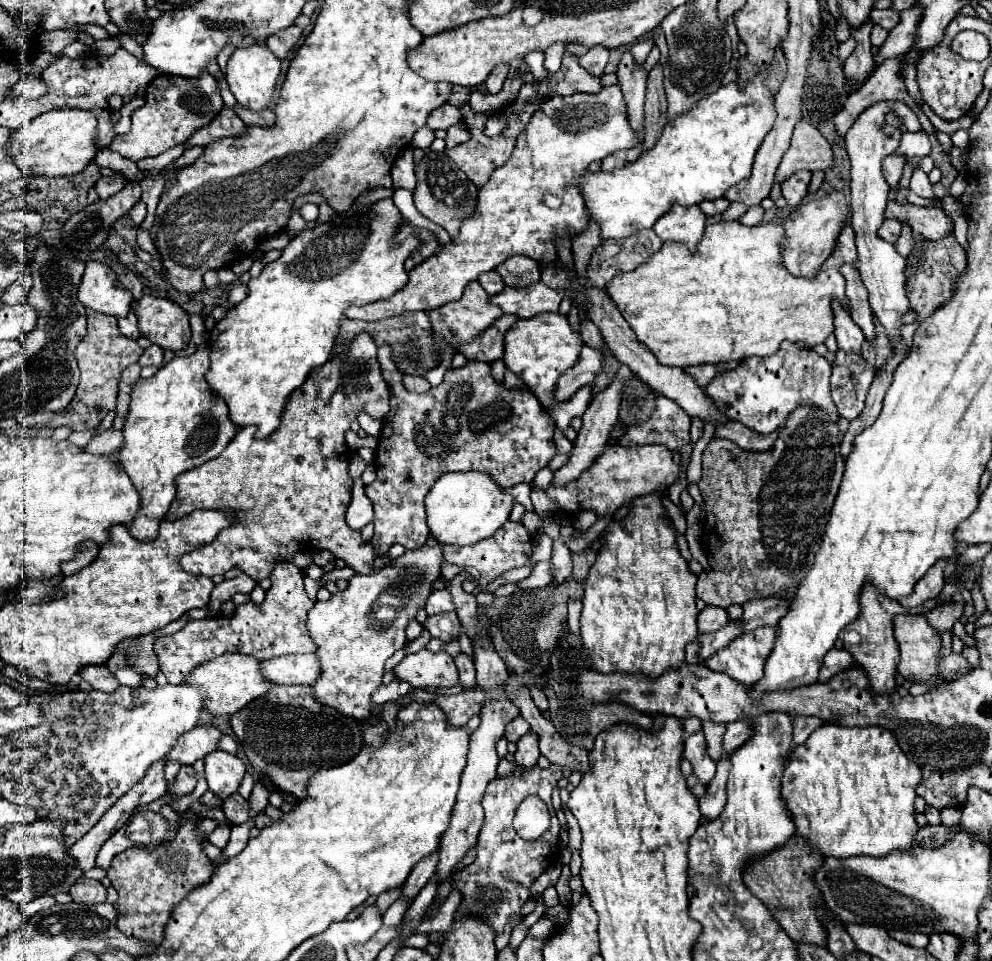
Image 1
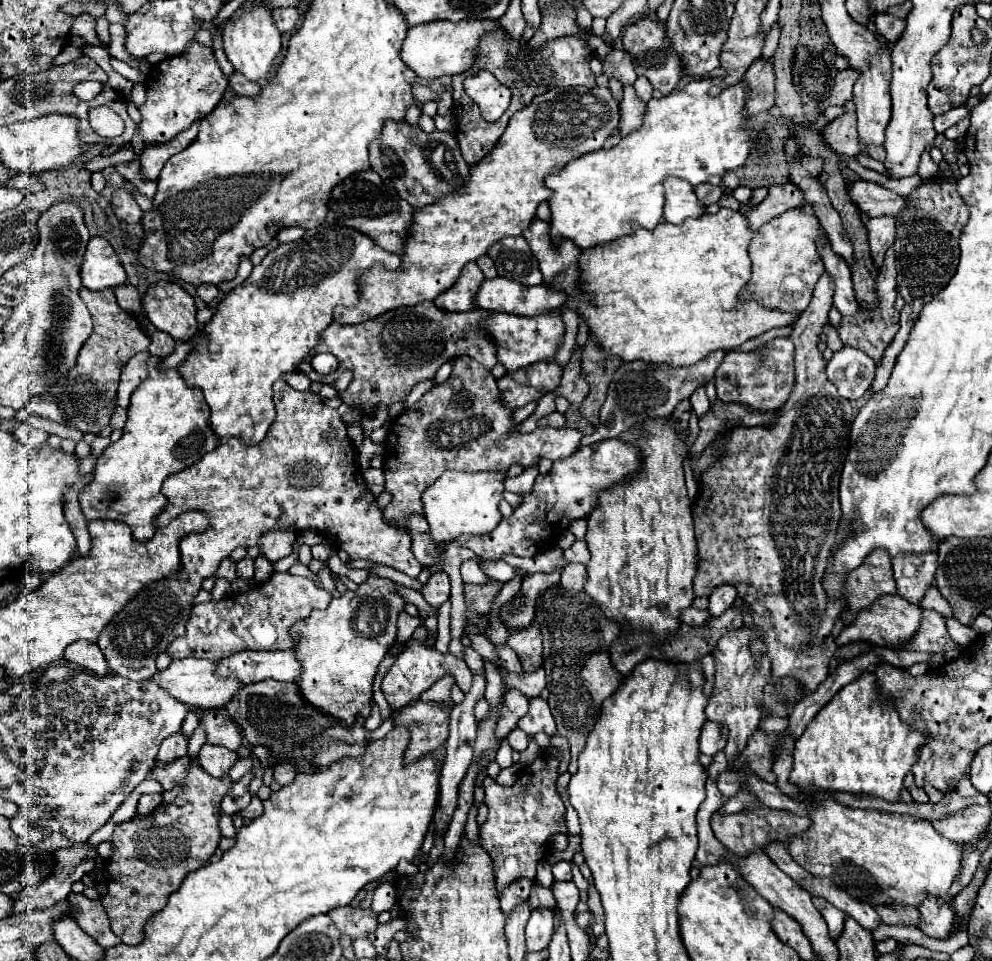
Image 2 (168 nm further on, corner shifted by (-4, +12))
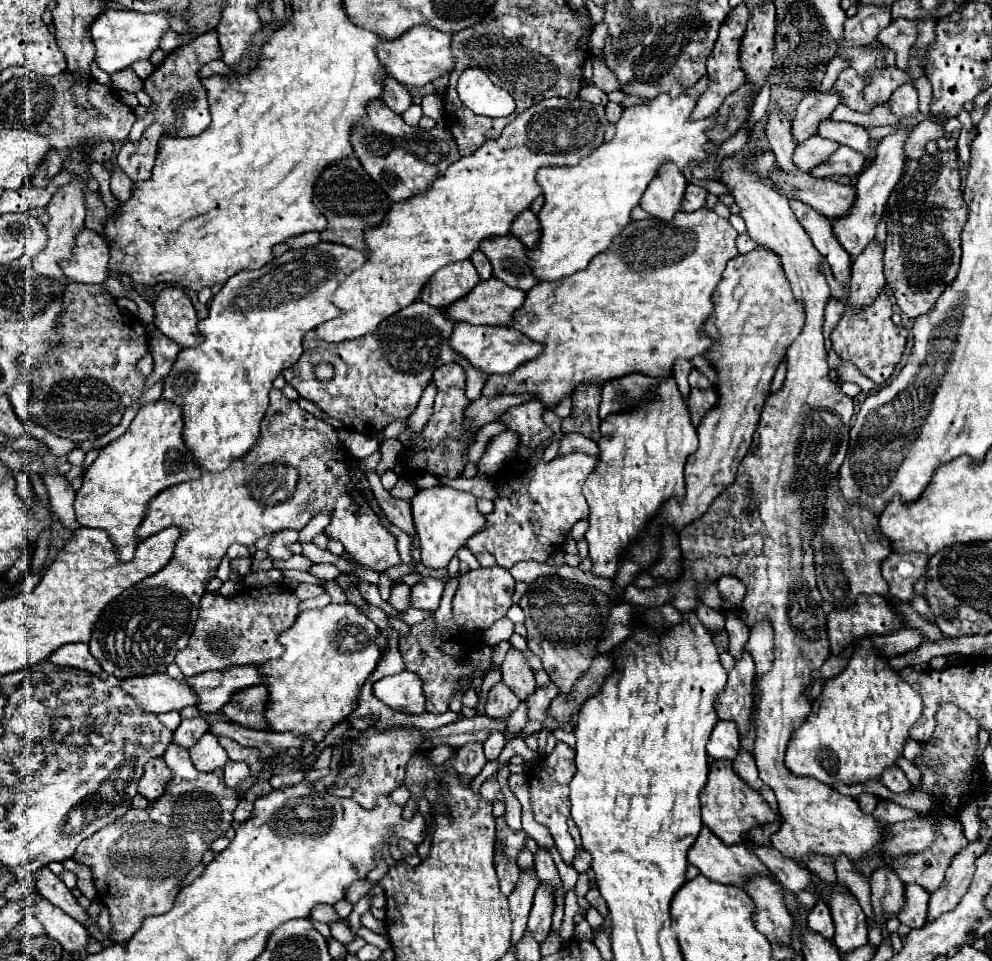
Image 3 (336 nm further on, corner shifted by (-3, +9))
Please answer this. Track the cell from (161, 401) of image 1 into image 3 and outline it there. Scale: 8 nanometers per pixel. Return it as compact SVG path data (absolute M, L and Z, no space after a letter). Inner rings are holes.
M156 400L144 404L128 430L104 446L84 474L82 488L76 492L76 520L86 528L104 528L114 540L120 560L134 558L138 546L136 530L146 516L148 502L168 486L200 476L200 468L182 438L182 410L174 402Z

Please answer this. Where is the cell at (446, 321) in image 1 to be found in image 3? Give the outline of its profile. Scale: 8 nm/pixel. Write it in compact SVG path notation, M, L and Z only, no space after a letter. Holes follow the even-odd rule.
M470 260L454 262L452 266L446 266L432 276L432 280L424 286L420 298L428 306L448 308L456 300L464 298L478 282L480 276Z

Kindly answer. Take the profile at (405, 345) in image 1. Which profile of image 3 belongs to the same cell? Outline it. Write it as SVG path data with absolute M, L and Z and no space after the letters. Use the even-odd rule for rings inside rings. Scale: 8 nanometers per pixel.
M418 300L396 312L392 318L380 322L376 332L366 334L364 338L348 342L320 342L314 330L308 332L302 342L304 354L282 374L302 398L312 400L330 418L342 420L346 428L364 436L376 436L376 432L382 432L392 420L408 418L414 412L422 390L430 384L434 370L442 364L462 364L468 376L468 398L476 400L482 394L488 374L476 370L464 356L450 348L452 330L454 322L446 318L444 312ZM320 362L334 364L336 372L330 382L314 380L314 366Z

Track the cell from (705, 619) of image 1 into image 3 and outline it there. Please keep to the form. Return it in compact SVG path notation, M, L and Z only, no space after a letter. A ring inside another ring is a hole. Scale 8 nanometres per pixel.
M722 576L718 582L718 592L720 592L720 598L722 598L722 604L724 608L736 608L740 606L744 594L746 594L746 588L742 586L742 582L734 576Z

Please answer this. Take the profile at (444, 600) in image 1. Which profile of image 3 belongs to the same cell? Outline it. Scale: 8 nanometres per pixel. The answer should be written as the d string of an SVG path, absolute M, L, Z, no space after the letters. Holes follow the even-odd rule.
M424 578L416 586L412 586L412 596L410 596L412 606L434 612L438 608L438 604L440 604L444 584L446 582L440 580L440 578Z

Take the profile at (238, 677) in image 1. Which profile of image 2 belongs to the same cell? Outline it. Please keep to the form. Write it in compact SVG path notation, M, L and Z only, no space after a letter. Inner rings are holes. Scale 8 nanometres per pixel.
M177 659L171 661L169 669L163 669L155 675L155 681L161 689L165 689L171 697L175 697L181 703L187 703L189 707L199 709L221 709L229 699L241 689L239 683L233 683L233 679L217 679L213 671L217 669L217 663L209 663L207 659Z

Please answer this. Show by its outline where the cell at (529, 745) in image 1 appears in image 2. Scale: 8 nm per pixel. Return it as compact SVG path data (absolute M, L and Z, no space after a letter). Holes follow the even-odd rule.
M533 697L529 699L529 711L525 717L519 719L517 727L521 731L525 731L529 737L533 737L535 733L543 731L543 733L549 733L549 735L555 735L557 729L555 729L555 719L551 715L551 709L547 705L545 699L541 697Z

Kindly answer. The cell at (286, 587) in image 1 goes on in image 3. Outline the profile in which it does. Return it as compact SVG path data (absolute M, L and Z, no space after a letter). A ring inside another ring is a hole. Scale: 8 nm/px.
M282 586L242 588L238 594L228 598L206 592L202 596L200 614L188 646L180 650L174 660L188 678L208 670L224 670L232 664L256 664L280 658L280 654L284 654L284 646L278 642L278 636L294 624L300 604L302 600L294 590L286 590Z

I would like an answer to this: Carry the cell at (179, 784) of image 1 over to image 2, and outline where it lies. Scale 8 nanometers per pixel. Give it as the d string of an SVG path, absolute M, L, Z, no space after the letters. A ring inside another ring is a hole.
M185 757L185 759L175 759L171 763L155 763L153 767L153 779L165 789L173 789L177 783L181 783L181 779L185 779L185 771L189 769L189 763L191 759Z

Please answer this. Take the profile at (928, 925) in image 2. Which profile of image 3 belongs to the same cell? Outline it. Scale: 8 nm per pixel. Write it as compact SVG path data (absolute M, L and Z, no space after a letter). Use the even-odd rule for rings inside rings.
M908 884L904 894L906 894L906 906L900 912L898 920L910 928L922 928L928 918L930 894L918 884Z

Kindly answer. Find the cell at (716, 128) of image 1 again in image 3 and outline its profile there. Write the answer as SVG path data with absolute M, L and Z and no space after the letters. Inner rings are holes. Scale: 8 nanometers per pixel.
M684 90L678 98L672 98L672 96L668 96L668 94L660 94L660 96L656 96L650 104L626 108L624 114L622 114L622 118L620 118L618 124L616 124L616 136L614 136L610 142L604 142L596 152L592 152L592 154L586 156L584 160L580 160L576 166L562 166L562 168L560 168L560 166L554 166L554 168L540 168L540 170L538 170L536 182L538 182L540 188L544 190L544 200L546 200L544 206L542 206L542 210L540 210L540 214L538 214L538 220L540 220L540 224L542 224L542 238L540 238L540 246L538 246L536 250L532 250L528 256L532 258L532 270L536 272L536 276L538 276L540 280L552 282L552 280L570 276L570 274L574 274L574 272L578 272L578 270L584 270L584 268L588 266L588 262L590 262L596 254L602 254L604 250L608 250L608 246L612 246L612 238L616 238L618 234L622 234L622 230L632 222L630 212L640 204L640 198L642 198L644 190L648 188L648 184L652 182L652 178L656 178L660 166L672 162L672 164L676 164L680 170L684 170L690 162L702 164L702 162L708 160L708 152L704 150L704 144L708 142L706 132L708 132L708 130L712 128L712 124L716 122L716 116L710 116L710 118L704 118L704 120L692 120L690 114L692 114L692 110L694 110L694 106L696 106L696 100L698 100L696 96L690 96L690 94Z

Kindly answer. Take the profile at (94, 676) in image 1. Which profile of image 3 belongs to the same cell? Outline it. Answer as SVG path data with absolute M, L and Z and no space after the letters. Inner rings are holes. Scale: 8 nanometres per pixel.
M68 644L68 646L62 646L56 652L52 652L48 660L52 664L56 664L56 666L80 668L80 670L86 670L86 672L92 672L92 674L100 674L102 672L100 664L94 662L94 658L92 658L92 654L88 650L88 644Z

